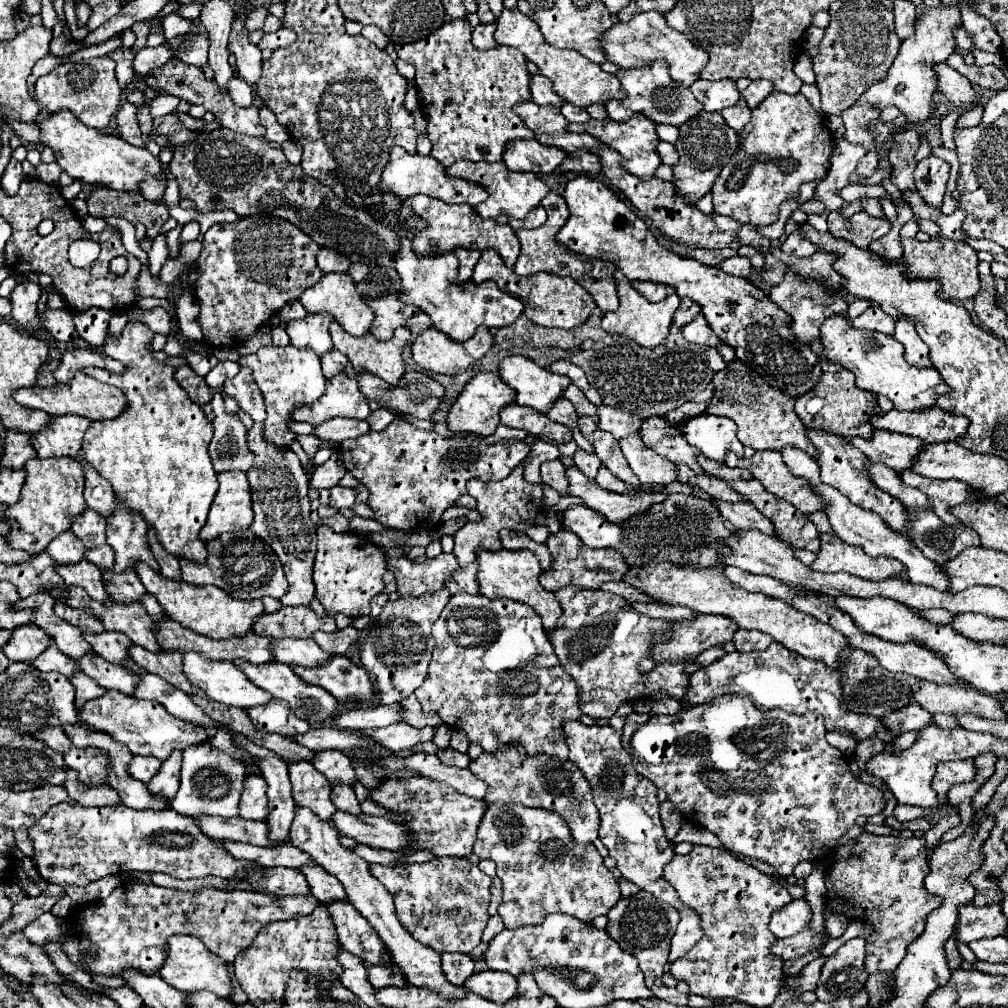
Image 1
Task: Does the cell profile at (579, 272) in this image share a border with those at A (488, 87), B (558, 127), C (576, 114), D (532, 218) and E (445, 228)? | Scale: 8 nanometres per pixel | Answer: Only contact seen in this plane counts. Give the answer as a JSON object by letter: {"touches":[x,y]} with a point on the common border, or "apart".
{"A":"apart","B":"apart","C":"apart","D":{"touches":[538,226]},"E":{"touches":[520,248]}}

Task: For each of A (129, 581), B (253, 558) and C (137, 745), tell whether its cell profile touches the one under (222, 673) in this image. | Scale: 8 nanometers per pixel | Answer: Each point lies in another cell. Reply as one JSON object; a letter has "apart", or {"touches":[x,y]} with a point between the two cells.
{"A":"apart","B":"apart","C":"apart"}

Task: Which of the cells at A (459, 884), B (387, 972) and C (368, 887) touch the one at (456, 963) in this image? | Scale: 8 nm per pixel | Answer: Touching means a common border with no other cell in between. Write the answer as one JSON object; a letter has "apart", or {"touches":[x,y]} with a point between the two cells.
{"A":{"touches":[455,952]},"B":"apart","C":{"touches":[444,974]}}

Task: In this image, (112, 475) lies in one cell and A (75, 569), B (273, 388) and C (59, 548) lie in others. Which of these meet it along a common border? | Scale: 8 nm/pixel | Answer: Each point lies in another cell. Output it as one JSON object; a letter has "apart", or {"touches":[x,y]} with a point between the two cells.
{"A":"apart","B":"apart","C":"apart"}

